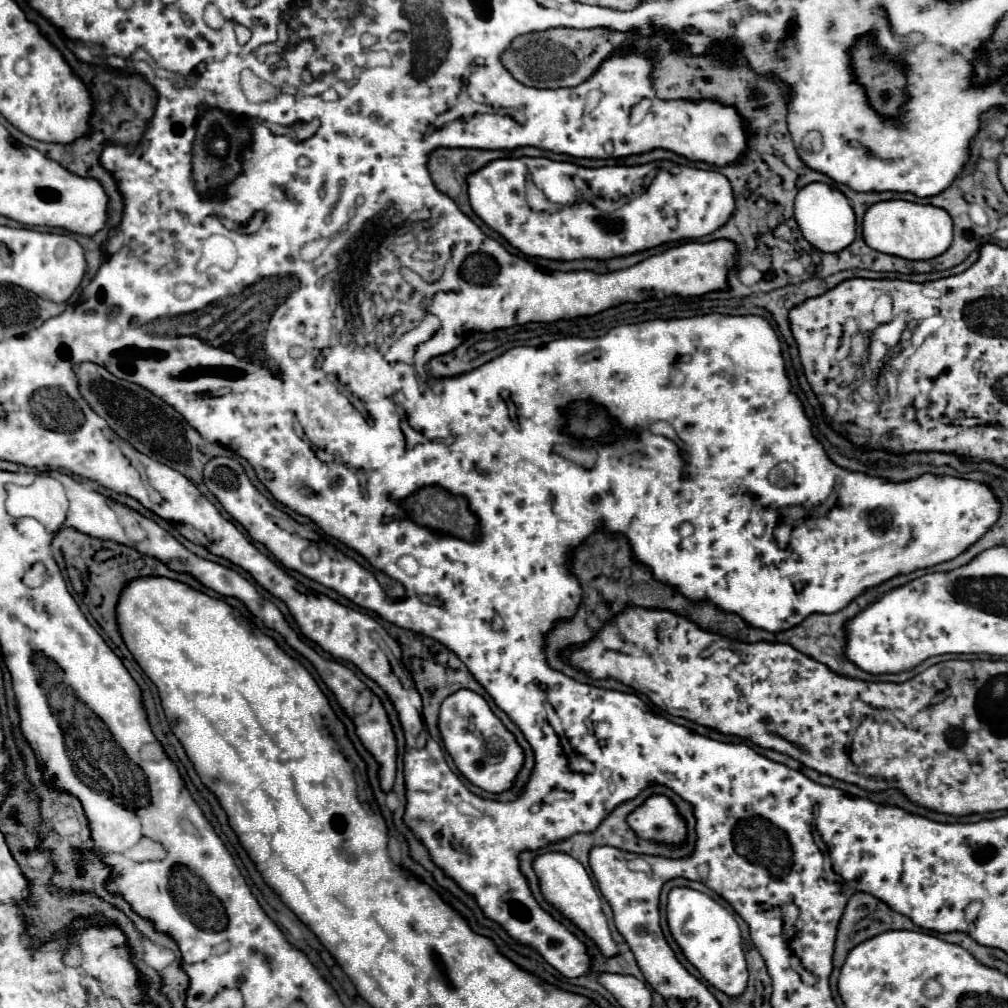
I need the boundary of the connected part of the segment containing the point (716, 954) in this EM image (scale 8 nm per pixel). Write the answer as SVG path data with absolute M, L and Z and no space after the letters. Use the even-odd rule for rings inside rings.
M676 887L668 893L666 915L672 937L684 951L686 959L700 971L700 975L728 996L741 995L748 984L749 974L746 973L748 970L741 931L732 913L700 891Z

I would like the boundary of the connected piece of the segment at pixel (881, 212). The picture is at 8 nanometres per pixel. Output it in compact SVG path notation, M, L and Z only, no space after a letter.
M880 201L866 211L862 237L866 245L880 253L896 255L902 259L934 259L942 255L952 243L952 219L944 209L934 205L920 205L910 201Z

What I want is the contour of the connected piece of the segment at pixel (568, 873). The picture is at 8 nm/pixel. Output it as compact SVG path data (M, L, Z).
M546 853L538 855L534 861L534 871L540 877L540 885L546 891L546 899L558 907L558 911L568 917L576 927L580 927L588 937L594 939L594 943L600 947L600 951L608 957L616 955L616 945L610 937L610 929L606 923L606 917L600 907L600 897L586 873L586 869L570 855L566 853Z

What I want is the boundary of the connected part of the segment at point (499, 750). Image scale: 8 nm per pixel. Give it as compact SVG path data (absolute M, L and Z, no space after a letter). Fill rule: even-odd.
M460 689L446 697L440 707L440 733L458 771L476 787L488 793L502 793L514 787L524 765L524 749L516 737L492 713L486 699L470 689Z

